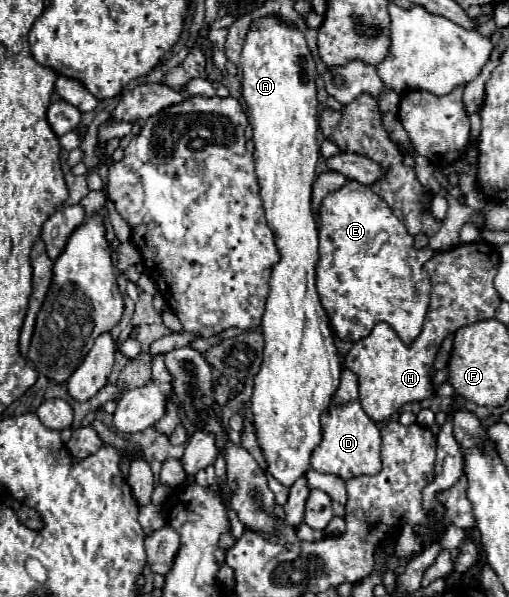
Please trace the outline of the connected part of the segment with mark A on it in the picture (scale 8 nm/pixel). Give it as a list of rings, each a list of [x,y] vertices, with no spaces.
[[[261,17],[251,23],[245,35],[241,51],[243,83],[241,93],[249,111],[249,123],[253,127],[253,159],[255,175],[261,187],[261,201],[265,209],[267,223],[275,235],[275,245],[279,249],[279,263],[273,265],[269,279],[269,297],[263,313],[263,337],[265,337],[265,357],[261,371],[255,375],[255,389],[251,395],[251,411],[255,415],[257,443],[269,463],[269,473],[285,487],[291,487],[309,469],[309,459],[313,449],[321,441],[319,417],[329,409],[331,397],[339,385],[341,361],[333,341],[327,313],[319,301],[315,289],[315,267],[317,267],[317,225],[311,211],[311,185],[315,181],[315,167],[319,159],[317,145],[317,69],[315,59],[307,47],[301,29],[293,23],[285,23],[279,17]]]

